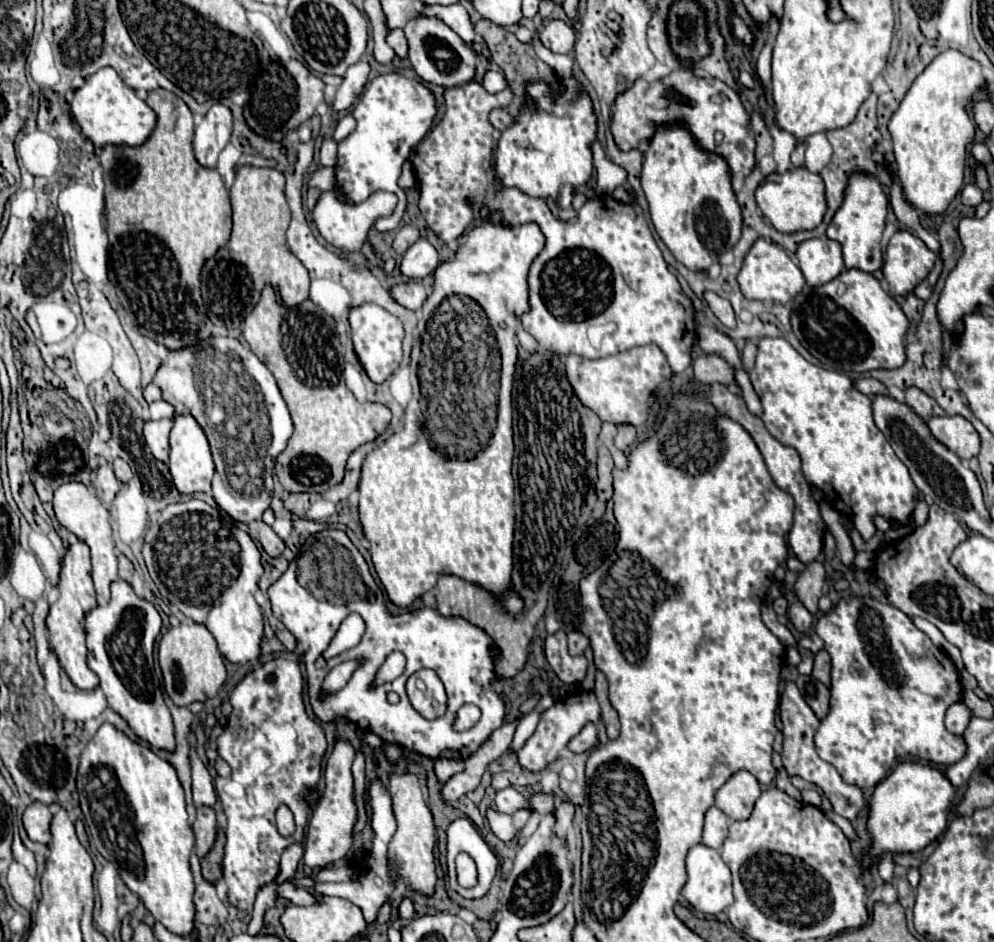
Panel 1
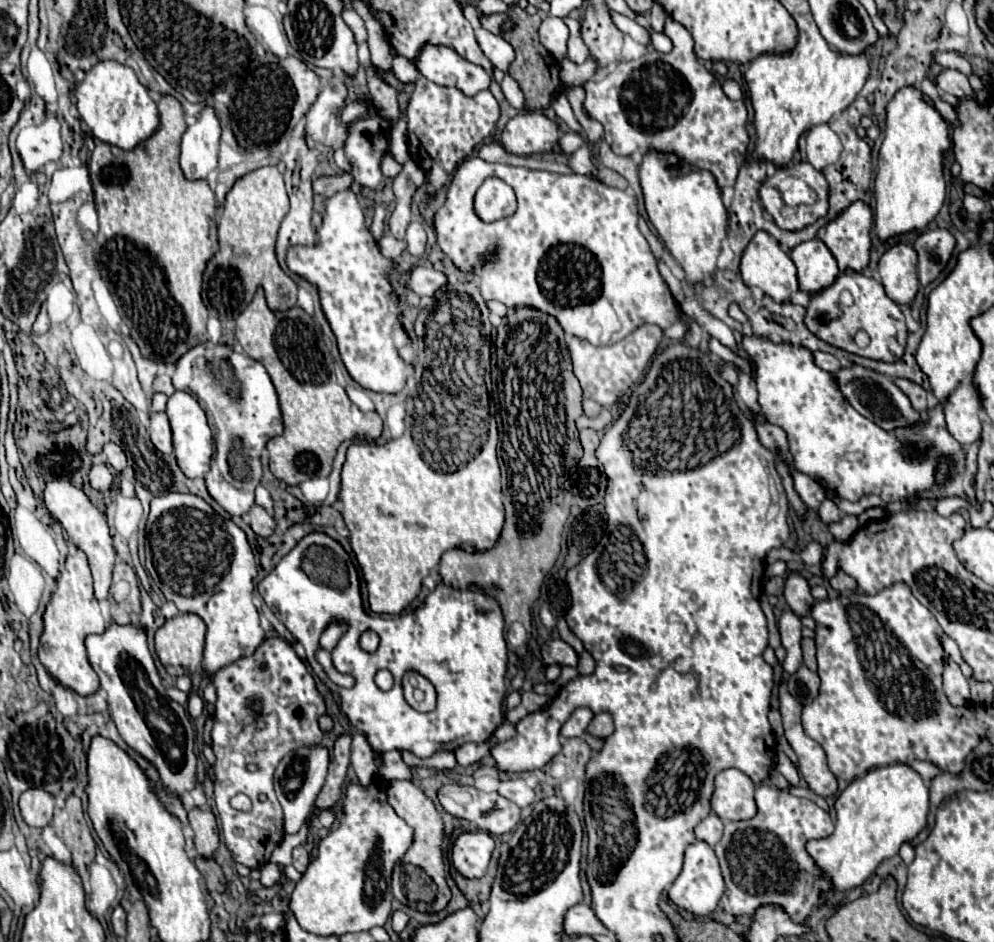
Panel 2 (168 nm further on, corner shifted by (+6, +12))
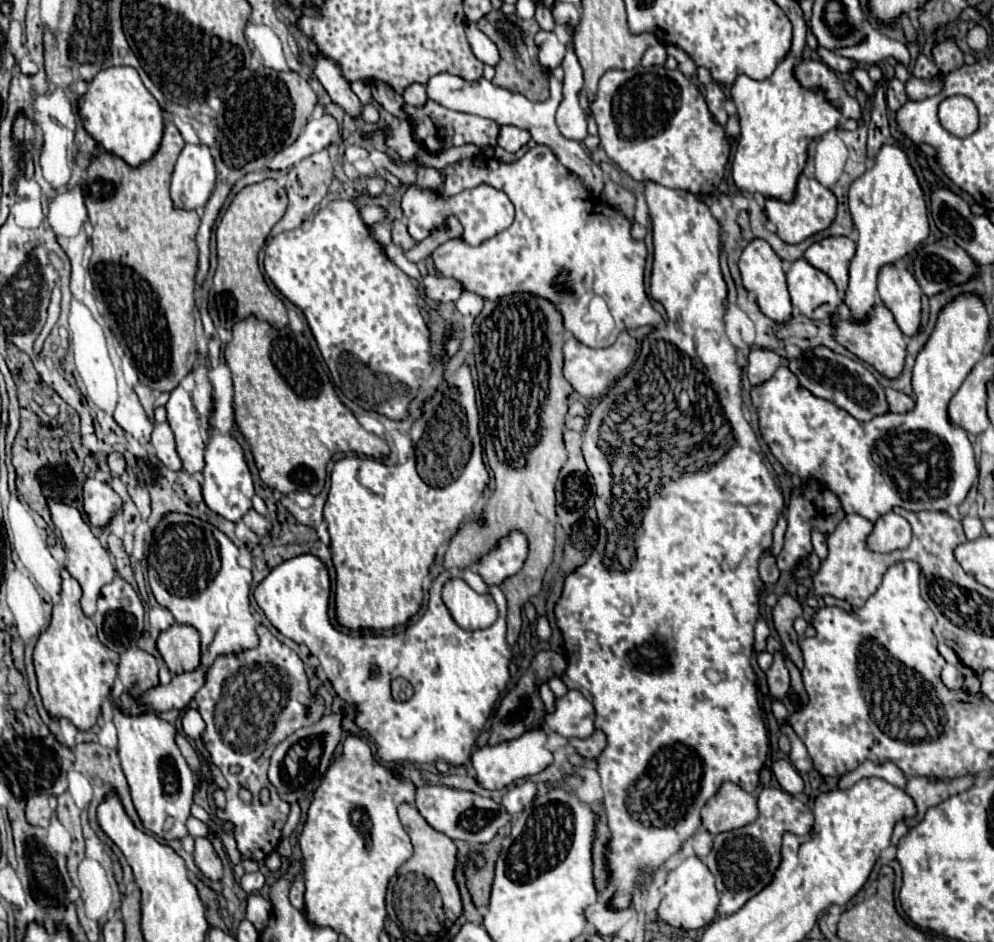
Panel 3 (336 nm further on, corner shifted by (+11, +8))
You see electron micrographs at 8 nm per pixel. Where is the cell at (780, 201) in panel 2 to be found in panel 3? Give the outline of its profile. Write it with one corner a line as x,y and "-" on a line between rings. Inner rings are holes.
801,176
797,182
797,196
793,202
787,204
781,200
767,200
765,210
767,210
767,218
777,226
777,236
787,244
799,244
805,238
831,226
837,212
837,198
829,188
821,186
815,178

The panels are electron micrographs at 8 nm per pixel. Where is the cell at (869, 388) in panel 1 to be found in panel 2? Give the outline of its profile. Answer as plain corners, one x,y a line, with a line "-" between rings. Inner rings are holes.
814,352
814,358
816,358
816,364
818,364
822,370
826,370
826,372
836,374
838,370
842,370
842,362
840,362
836,356
832,356
832,354

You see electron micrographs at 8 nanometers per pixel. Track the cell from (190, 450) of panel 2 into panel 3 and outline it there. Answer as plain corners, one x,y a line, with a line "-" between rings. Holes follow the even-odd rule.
177,386
171,392
171,398
167,402
167,422
175,432
177,440
177,452
183,460
183,470
197,472
203,470
203,452
205,444
199,432
197,424
197,410
191,402
191,394

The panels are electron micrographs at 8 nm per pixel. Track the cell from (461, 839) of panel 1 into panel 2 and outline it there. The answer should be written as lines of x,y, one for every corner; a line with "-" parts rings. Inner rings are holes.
482,830
462,832
452,846
452,864
464,878
482,878
486,874
494,838

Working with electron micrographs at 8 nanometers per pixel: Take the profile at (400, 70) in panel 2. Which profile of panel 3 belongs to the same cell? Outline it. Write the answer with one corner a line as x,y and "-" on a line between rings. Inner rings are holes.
411,84
411,86
405,90
403,98
405,98
405,102
411,104
411,106
425,106
425,102
427,102
427,92
425,92
425,88
423,88
421,84

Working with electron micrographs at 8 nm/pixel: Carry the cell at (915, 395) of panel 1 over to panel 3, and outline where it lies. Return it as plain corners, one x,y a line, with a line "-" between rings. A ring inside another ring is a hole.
885,388
885,396
887,396
887,402
889,402
889,412
911,412
915,408
915,402
911,396
899,392
899,390
893,390
893,388

